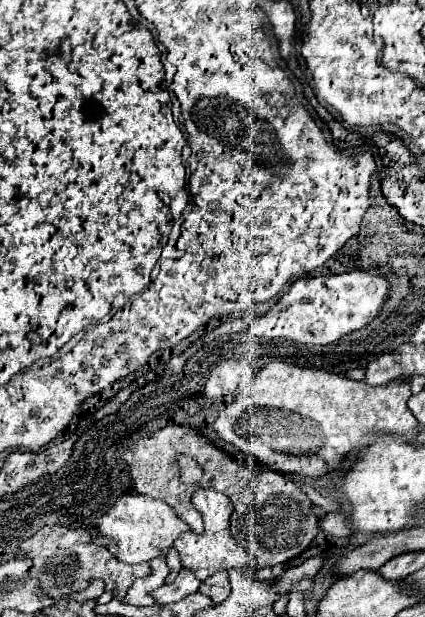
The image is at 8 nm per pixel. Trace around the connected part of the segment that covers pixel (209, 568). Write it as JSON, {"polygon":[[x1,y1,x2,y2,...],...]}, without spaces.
{"polygon":[[197,490,193,494,193,506,203,514,203,522,205,522,205,532,199,536,195,532,185,532,181,534,181,538,175,540,175,550,179,552,181,564,183,568,191,570,201,582,205,582,211,574,219,572,219,570,249,570,249,578,255,578,257,574,257,562,255,558,241,548,229,534,229,518,233,514,233,506,229,502,227,496,219,494,219,492,209,492,209,490]]}

